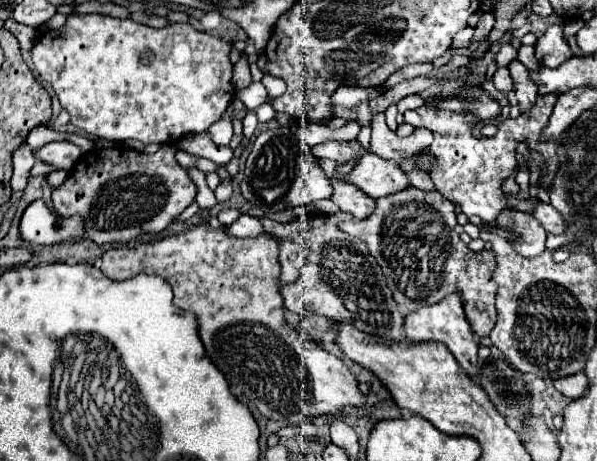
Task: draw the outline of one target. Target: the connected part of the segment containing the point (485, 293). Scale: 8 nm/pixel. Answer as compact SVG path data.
M409 186L403 192L395 192L391 196L379 198L377 208L369 218L349 220L339 226L347 234L357 236L367 244L369 252L375 256L375 260L383 268L383 274L387 278L387 284L393 292L395 302L403 304L405 312L415 312L421 306L435 304L441 298L445 298L447 294L457 292L463 302L463 308L465 308L465 314L467 314L467 320L469 320L473 332L477 332L479 336L489 336L489 332L493 330L495 320L497 320L497 312L495 312L497 284L491 280L491 276L495 272L495 254L493 254L493 250L473 252L473 250L469 250L467 244L461 242L459 234L455 232L455 226L457 226L455 206L449 200L443 200L443 196L439 196L439 192L423 192L415 186Z

